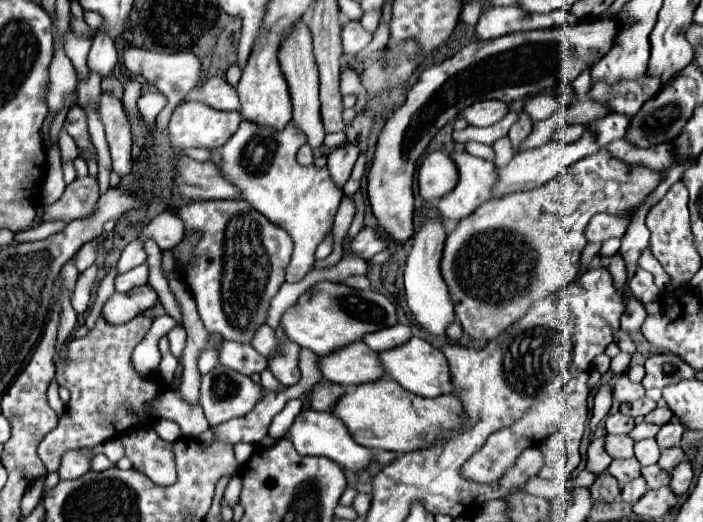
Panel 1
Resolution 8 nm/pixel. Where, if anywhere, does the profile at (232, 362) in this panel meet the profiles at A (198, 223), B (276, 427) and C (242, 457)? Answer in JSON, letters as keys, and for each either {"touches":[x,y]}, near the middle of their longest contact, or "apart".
{"A":{"touches":[237,341]},"B":"apart","C":"apart"}

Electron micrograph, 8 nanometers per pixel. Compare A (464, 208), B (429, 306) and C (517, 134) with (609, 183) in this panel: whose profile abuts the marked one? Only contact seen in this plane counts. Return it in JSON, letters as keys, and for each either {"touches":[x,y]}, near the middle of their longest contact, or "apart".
{"A":{"touches":[473,212]},"B":{"touches":[443,276]},"C":"apart"}

